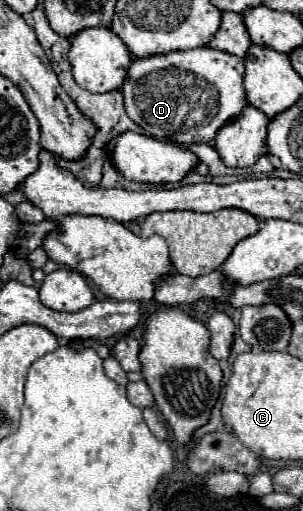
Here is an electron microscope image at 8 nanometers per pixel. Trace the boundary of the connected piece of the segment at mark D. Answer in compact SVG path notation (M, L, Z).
M201 46L135 58L121 86L125 110L149 136L173 144L211 142L221 124L239 116L247 106L243 88L245 66L239 56Z

